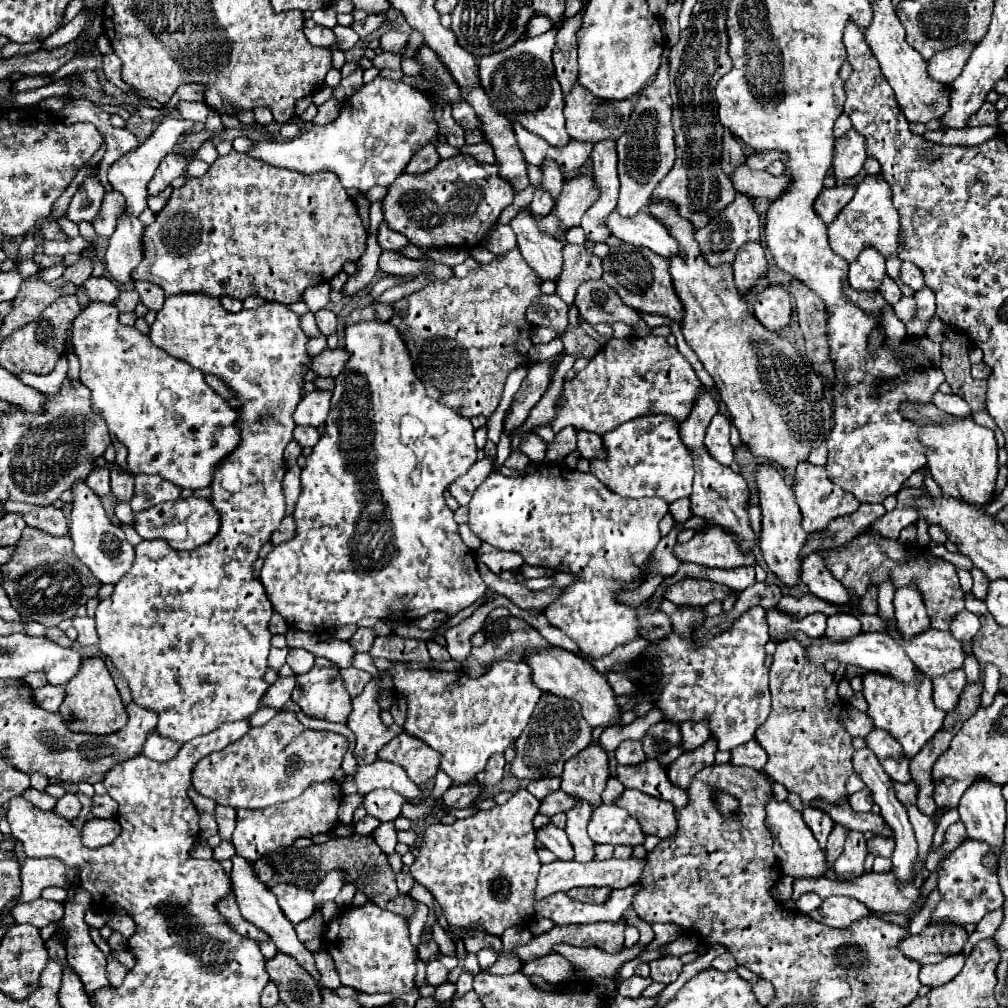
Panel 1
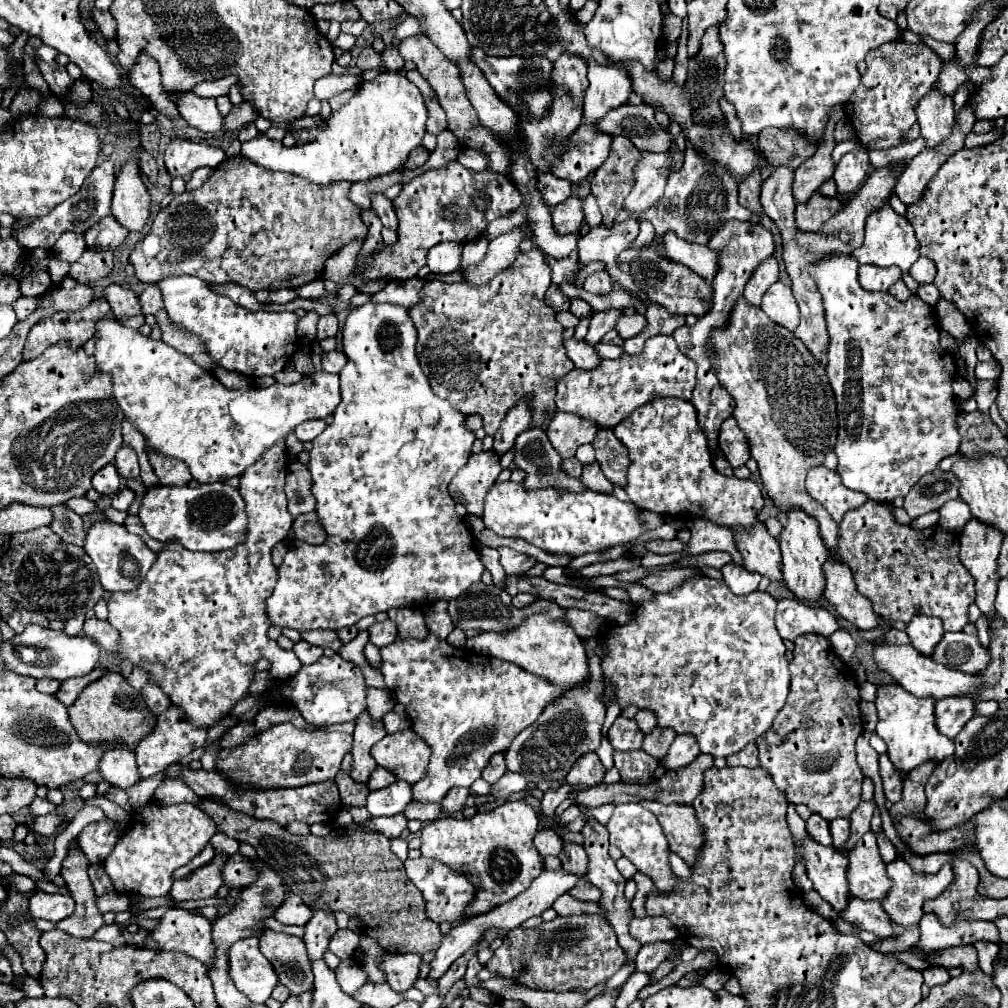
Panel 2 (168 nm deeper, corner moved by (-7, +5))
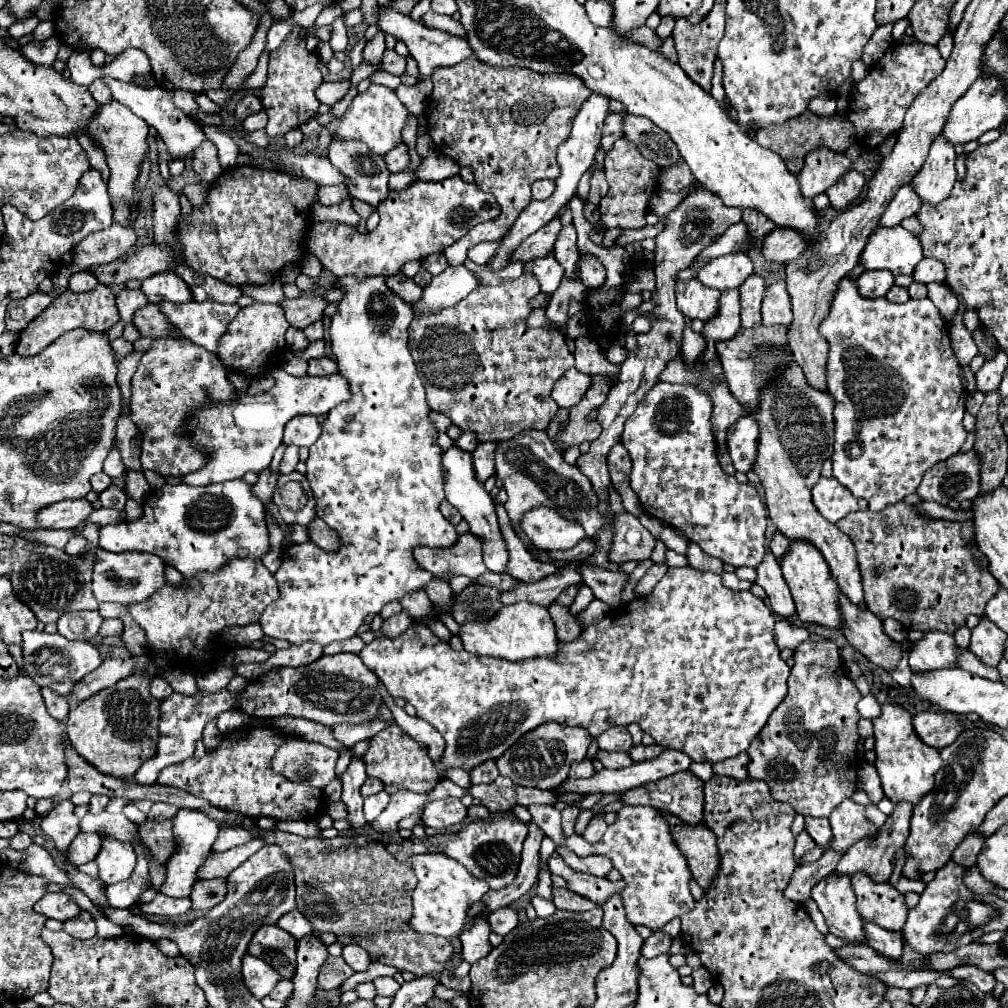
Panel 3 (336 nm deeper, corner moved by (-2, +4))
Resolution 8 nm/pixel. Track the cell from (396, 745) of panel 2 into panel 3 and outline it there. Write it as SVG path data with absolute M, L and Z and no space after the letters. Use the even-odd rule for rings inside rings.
M389 725L387 729L371 737L369 751L363 755L363 759L367 765L367 775L381 779L387 793L393 793L395 789L401 789L401 787L417 791L417 793L425 793L439 779L435 765L427 755L427 747L413 741L405 731L401 731L399 725Z

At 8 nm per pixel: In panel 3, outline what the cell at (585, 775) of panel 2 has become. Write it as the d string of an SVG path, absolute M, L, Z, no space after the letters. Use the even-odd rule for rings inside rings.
M583 759L579 763L571 763L571 771L569 771L571 779L587 779L587 777L591 777L591 773L595 773L595 769L589 759Z

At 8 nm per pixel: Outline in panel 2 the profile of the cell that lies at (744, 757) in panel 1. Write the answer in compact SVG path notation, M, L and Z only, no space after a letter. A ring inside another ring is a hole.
M748 744L744 750L732 754L726 758L728 766L746 766L746 768L756 768L758 766L758 750L756 744Z

